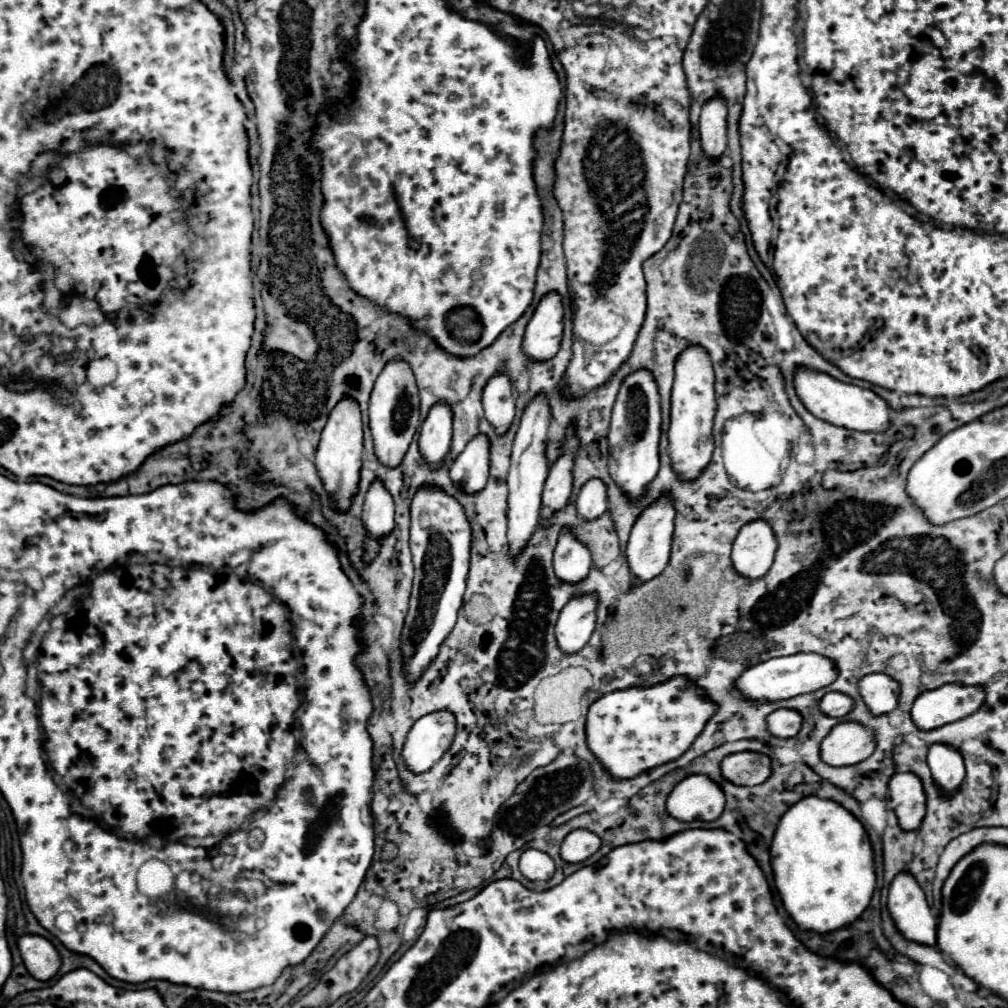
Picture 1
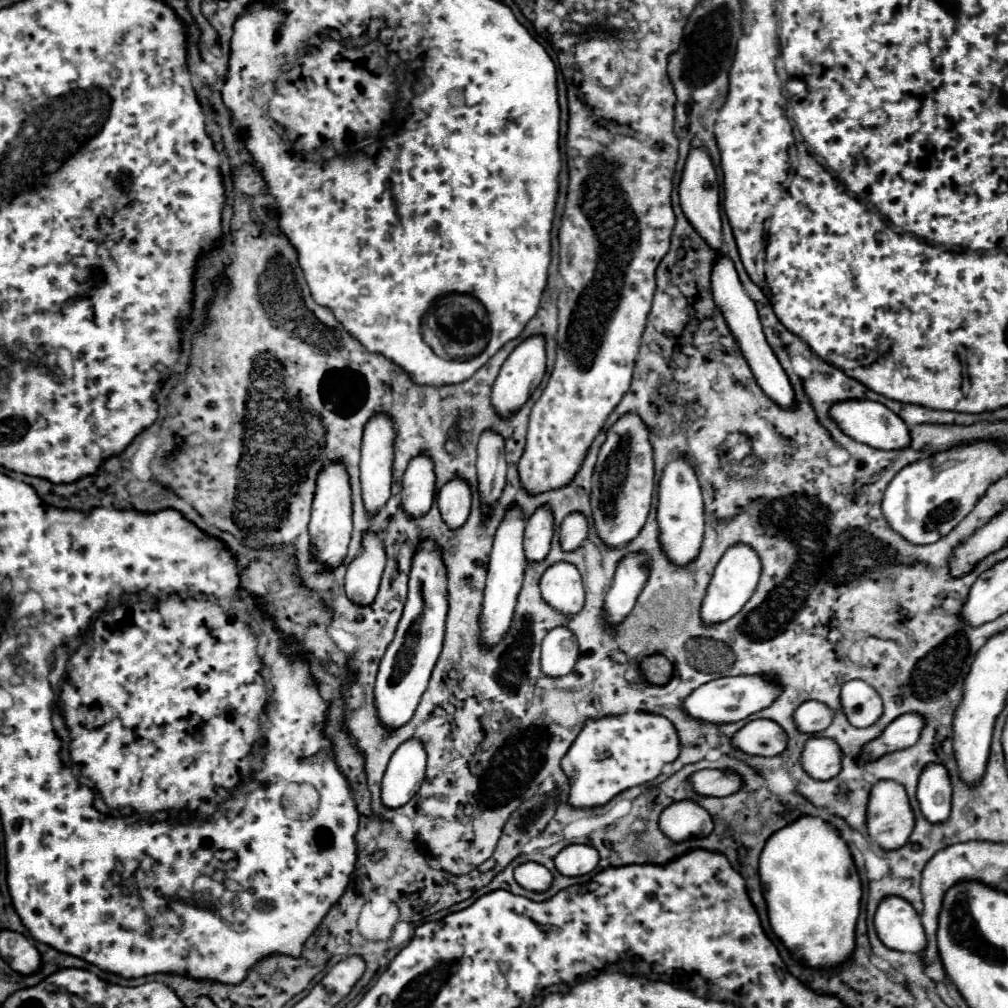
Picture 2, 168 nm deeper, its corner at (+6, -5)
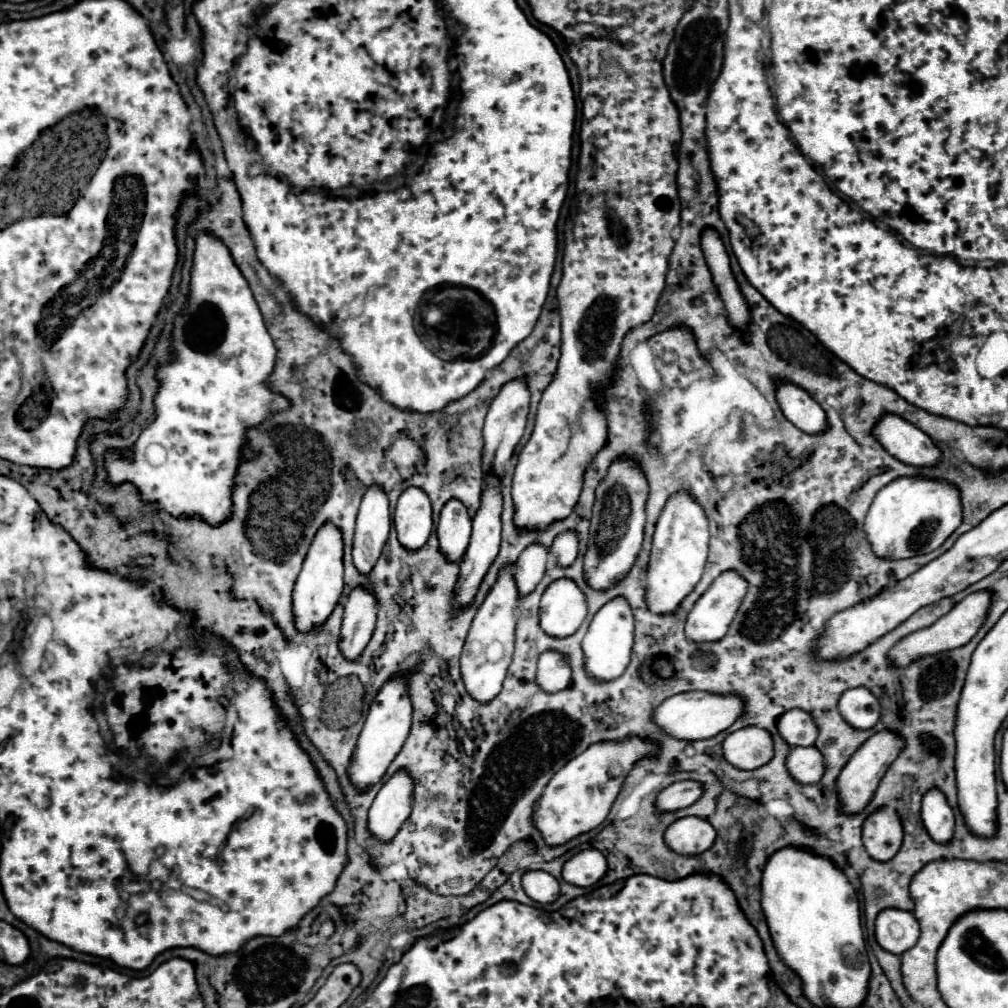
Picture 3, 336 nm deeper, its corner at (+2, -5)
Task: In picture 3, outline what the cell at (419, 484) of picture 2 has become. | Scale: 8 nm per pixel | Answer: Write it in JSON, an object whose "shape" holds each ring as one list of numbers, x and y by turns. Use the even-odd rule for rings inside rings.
{"shape":[[417,488,405,490,405,494,401,494,397,502,393,522,397,540,403,548,413,552,425,546,433,528,431,502,429,498,425,498,425,492]]}

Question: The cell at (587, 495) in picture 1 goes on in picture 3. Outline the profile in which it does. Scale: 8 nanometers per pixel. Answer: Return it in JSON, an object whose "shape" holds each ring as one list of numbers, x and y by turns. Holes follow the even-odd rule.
{"shape":[[565,532,565,534,559,534,553,542,553,546,549,548,549,552,557,558,557,564,561,568,567,568,575,562,577,558,577,552,579,552,579,546,577,546,577,534,573,532]]}

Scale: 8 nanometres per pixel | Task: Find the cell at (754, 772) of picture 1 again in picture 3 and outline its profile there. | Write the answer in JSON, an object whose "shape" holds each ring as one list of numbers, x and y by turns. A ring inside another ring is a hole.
{"shape":[[691,780,675,782,657,794,655,810,659,814,677,812,681,808,691,806,699,796,701,796,701,786,697,786,697,782,691,782]]}

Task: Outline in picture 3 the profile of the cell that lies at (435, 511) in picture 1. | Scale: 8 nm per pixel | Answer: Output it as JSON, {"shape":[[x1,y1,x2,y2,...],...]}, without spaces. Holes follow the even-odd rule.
{"shape":[[393,678,393,682,385,682,385,686,381,688,381,692,377,694,377,698,373,700,373,704,369,708,369,716,365,720,365,726,359,734,355,752,349,762,347,774,349,774,349,782,355,786,355,790,367,792,371,786,375,786,383,778,389,764,401,750,405,738,409,736,411,712,413,712,413,708,411,708,409,696,405,694,405,682,401,682,401,678]]}

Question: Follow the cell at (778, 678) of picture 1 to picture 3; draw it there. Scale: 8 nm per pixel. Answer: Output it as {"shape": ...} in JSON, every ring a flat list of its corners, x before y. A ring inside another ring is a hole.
{"shape":[[683,692,667,698,653,710,653,724,657,724,663,732,677,740,705,740,713,738,719,732,727,730,737,718,741,716,741,698,733,698,733,694,721,698,719,694,705,694,705,692]]}

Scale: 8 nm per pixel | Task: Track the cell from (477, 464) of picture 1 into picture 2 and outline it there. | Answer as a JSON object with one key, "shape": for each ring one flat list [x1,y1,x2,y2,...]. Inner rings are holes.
{"shape":[[457,476,449,480,437,494,437,504,441,510,443,520,449,524,449,528,459,528,469,518,471,510,471,486,465,478]]}

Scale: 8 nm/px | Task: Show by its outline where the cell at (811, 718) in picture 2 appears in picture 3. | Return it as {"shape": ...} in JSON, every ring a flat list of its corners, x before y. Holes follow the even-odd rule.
{"shape":[[789,710,779,718,779,736,789,746,813,746,817,738,817,726,813,726,813,718,803,710]]}

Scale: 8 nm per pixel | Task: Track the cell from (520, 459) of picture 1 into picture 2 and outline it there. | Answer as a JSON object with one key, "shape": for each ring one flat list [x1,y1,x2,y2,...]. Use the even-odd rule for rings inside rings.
{"shape":[[511,504,505,510,503,522,497,528,495,542,493,542,493,552,489,560,489,574,487,574,487,586,485,586,485,600,483,600,483,612,481,612,481,642,485,646,495,646,509,630,517,594,523,584,523,572,527,566,525,550,523,550,523,534,525,534,525,514,517,504]]}

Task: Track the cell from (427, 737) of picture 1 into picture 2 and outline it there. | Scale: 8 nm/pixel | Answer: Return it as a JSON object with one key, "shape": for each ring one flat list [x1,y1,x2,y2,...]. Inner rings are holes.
{"shape":[[405,740,389,760,381,784,381,800,389,808,403,806,421,788,427,770,427,750,421,740]]}

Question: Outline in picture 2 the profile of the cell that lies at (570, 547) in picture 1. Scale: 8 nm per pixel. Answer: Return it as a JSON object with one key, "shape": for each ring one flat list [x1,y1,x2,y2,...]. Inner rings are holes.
{"shape":[[557,562,541,576,541,594,555,610,577,614,585,602,579,570,569,562]]}

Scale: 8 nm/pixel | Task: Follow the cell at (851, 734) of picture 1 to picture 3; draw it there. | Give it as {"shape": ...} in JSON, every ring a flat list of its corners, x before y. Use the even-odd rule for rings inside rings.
{"shape":[[797,746,797,748,791,748,785,760,785,768,795,782,817,784,821,780,825,764,823,764,821,752,815,746,809,746,809,748]]}

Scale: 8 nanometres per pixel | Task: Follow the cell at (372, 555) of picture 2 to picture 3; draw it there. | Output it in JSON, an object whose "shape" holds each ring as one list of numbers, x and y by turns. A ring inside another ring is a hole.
{"shape":[[353,590,353,594,349,594,339,640,339,650,345,660,359,660,365,646,369,644,377,618,375,606,375,596,365,594,365,590]]}

